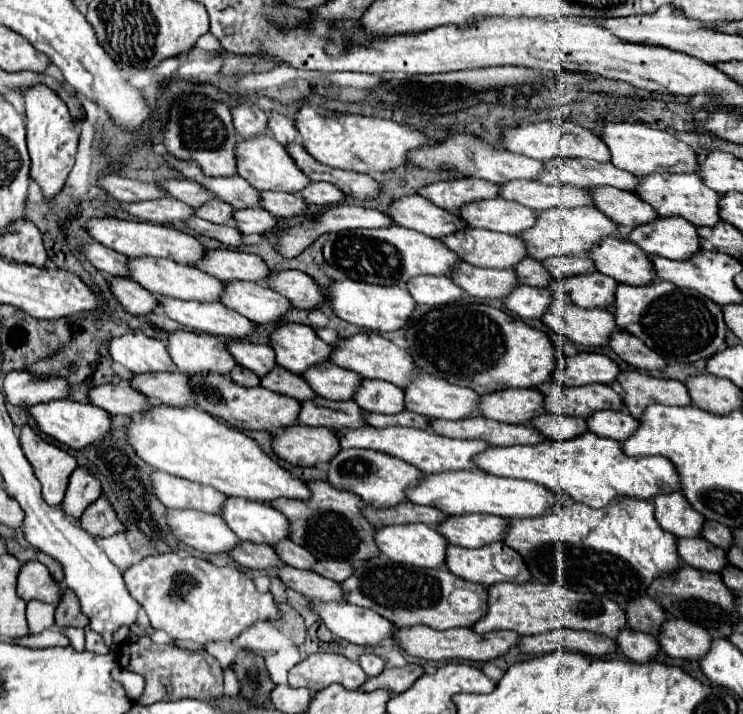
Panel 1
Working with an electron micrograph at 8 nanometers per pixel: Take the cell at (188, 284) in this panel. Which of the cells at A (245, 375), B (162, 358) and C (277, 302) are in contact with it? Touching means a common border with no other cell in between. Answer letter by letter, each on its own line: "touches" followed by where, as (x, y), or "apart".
A: apart
B: apart
C: touches (223, 293)

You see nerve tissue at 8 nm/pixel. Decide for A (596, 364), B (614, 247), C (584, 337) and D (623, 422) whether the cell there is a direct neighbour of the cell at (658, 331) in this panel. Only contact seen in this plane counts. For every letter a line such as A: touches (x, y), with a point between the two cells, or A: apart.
A: apart
B: touches (637, 285)
C: touches (615, 319)
D: apart

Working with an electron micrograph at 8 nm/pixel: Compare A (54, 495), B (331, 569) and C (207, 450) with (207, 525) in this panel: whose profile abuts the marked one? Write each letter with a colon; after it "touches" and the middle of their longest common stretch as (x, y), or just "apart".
A: apart
B: apart
C: apart

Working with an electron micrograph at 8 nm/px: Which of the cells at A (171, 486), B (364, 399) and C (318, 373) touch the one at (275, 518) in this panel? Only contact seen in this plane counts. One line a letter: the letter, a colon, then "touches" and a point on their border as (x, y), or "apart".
A: touches (223, 505)
B: apart
C: apart

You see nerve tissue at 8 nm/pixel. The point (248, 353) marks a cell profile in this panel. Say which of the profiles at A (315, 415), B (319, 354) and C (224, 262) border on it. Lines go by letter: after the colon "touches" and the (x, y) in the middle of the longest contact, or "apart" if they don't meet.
A: apart
B: touches (274, 353)
C: apart

